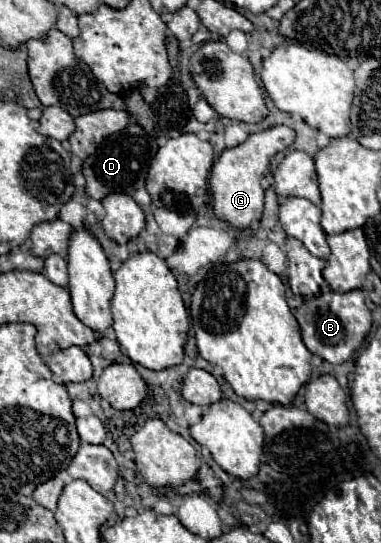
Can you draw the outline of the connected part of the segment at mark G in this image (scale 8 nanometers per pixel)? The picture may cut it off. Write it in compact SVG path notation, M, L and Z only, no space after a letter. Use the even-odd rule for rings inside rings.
M271 127L261 133L249 135L249 139L233 149L225 149L219 159L215 161L209 177L209 189L211 189L211 201L213 201L213 215L217 219L227 221L229 225L237 229L249 229L255 221L261 219L263 213L263 187L261 177L267 169L271 157L293 143L295 133L289 127Z

